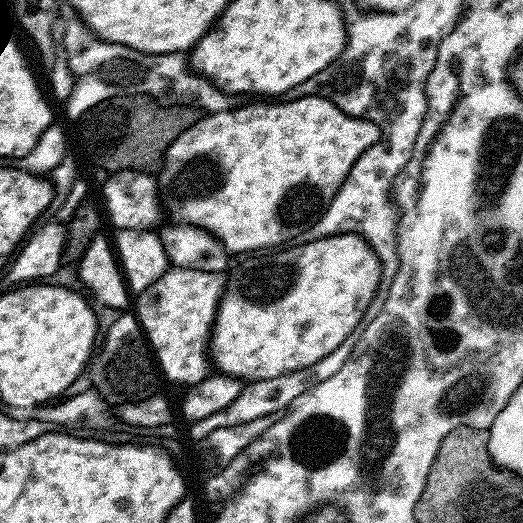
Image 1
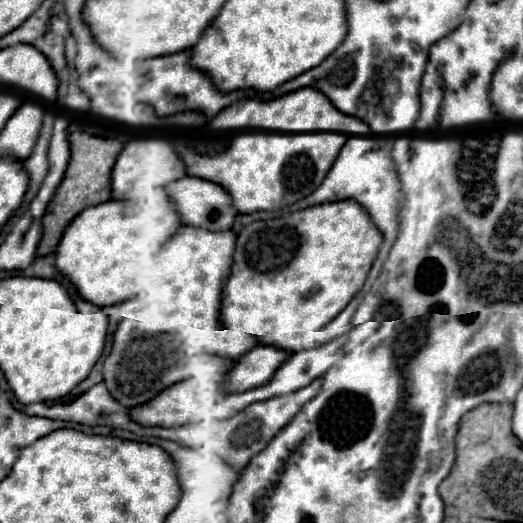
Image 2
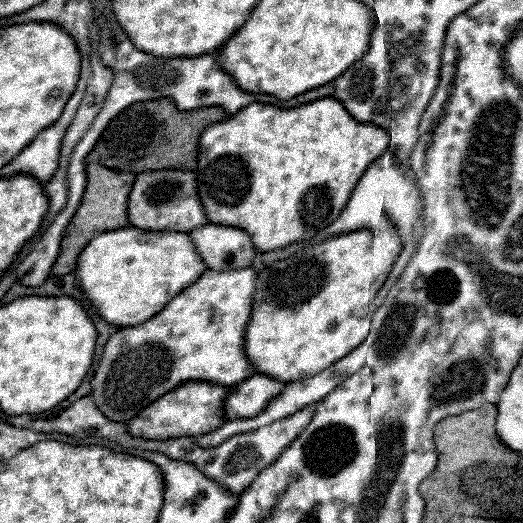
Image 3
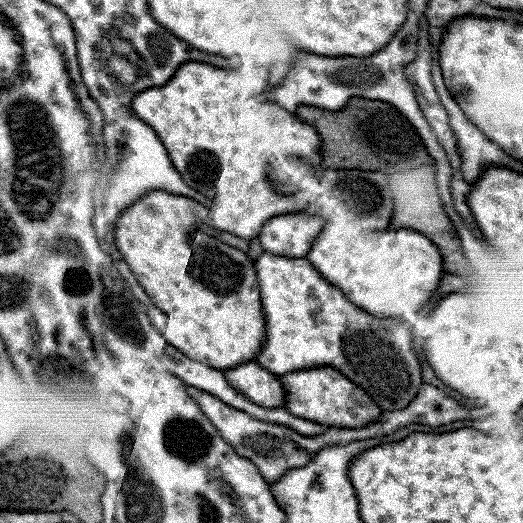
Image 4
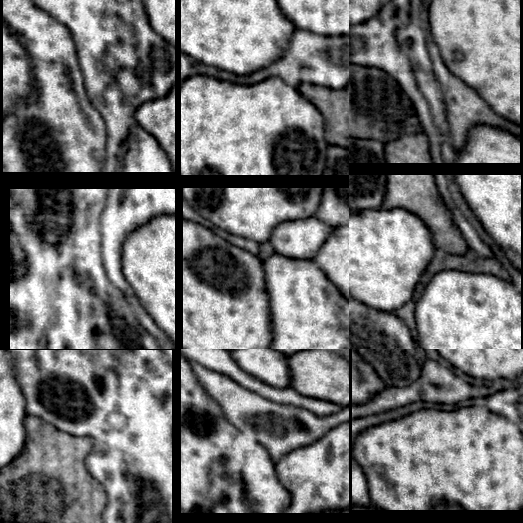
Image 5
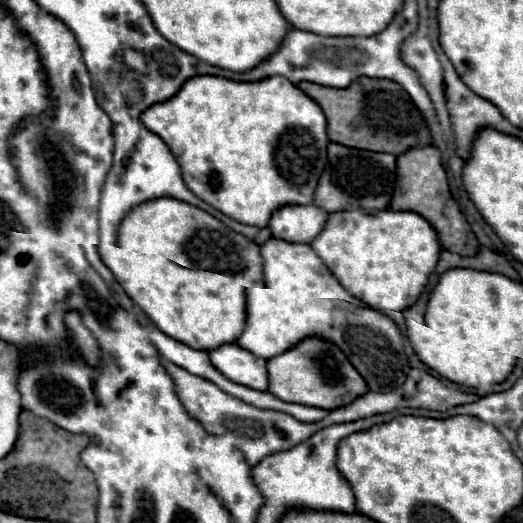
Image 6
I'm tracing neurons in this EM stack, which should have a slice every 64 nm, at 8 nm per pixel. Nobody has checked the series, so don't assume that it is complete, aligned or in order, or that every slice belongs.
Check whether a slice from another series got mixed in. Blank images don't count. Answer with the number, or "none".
none

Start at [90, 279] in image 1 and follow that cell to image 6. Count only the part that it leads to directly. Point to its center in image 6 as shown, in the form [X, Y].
[383, 257]

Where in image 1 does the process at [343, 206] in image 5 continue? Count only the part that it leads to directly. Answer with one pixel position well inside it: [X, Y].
[129, 200]

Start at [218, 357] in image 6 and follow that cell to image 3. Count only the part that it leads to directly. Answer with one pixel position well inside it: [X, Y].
[245, 401]

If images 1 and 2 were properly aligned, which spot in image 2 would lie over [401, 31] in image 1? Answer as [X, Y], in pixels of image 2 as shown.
[390, 31]

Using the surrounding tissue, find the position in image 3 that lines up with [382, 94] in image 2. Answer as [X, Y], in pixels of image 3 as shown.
[398, 74]

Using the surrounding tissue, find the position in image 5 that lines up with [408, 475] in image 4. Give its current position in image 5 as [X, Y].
[417, 456]

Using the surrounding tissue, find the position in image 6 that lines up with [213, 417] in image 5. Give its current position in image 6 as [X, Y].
[197, 425]

